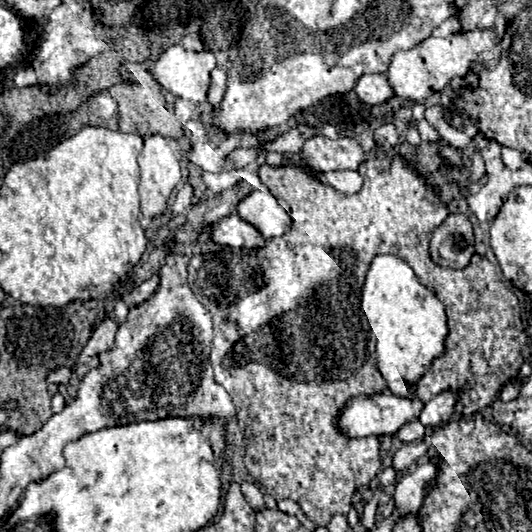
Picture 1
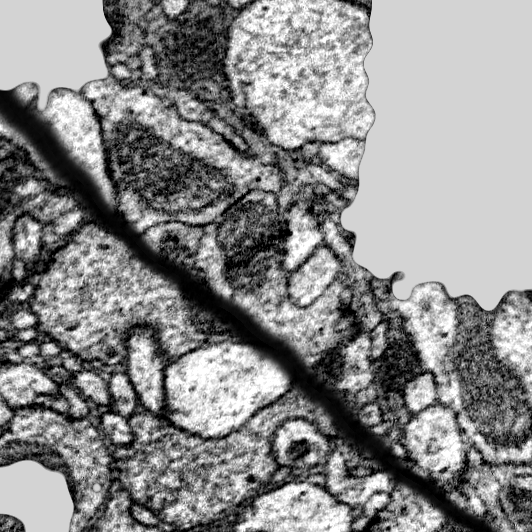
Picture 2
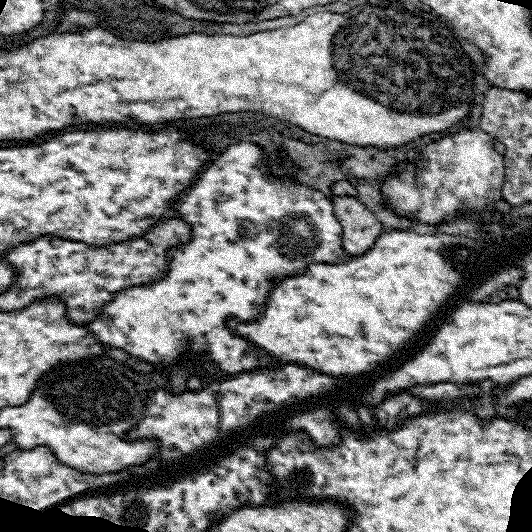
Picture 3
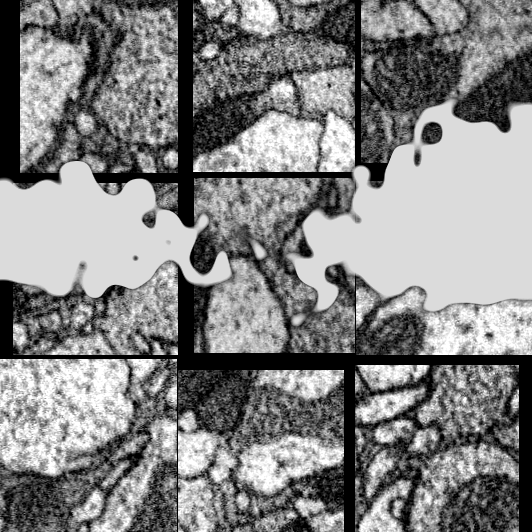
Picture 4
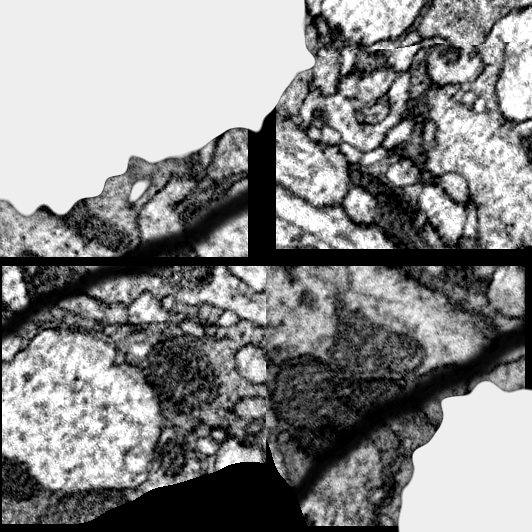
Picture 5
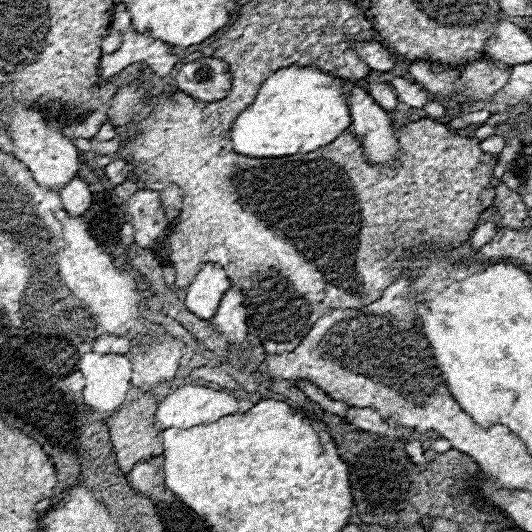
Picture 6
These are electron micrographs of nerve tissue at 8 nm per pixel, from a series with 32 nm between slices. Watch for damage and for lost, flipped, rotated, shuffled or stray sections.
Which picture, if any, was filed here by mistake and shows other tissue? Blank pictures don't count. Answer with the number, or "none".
3

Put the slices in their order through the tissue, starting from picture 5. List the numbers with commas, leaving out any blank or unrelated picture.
5, 1, 6, 2, 4

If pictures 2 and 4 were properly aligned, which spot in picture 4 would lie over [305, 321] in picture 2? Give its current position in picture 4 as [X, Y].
[481, 14]

